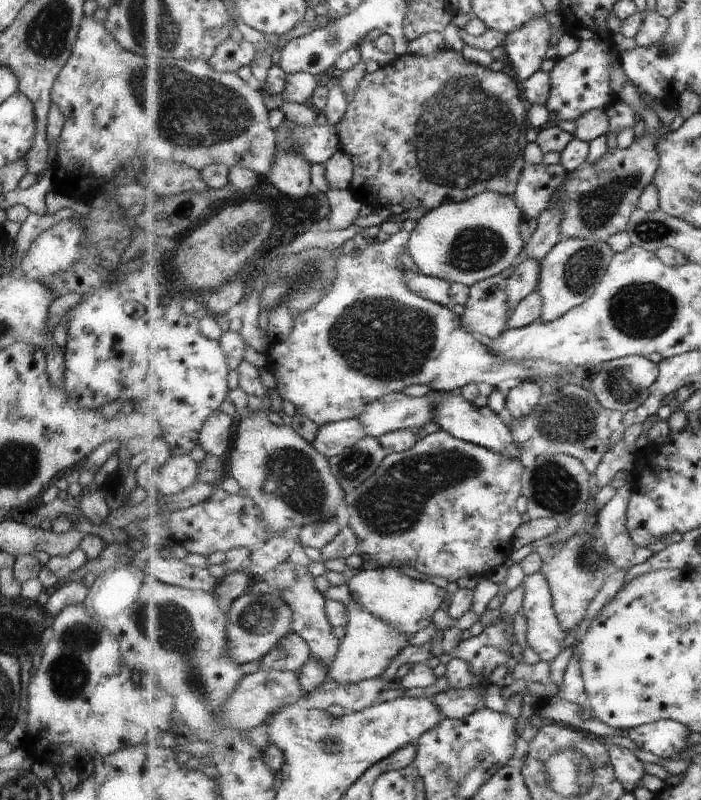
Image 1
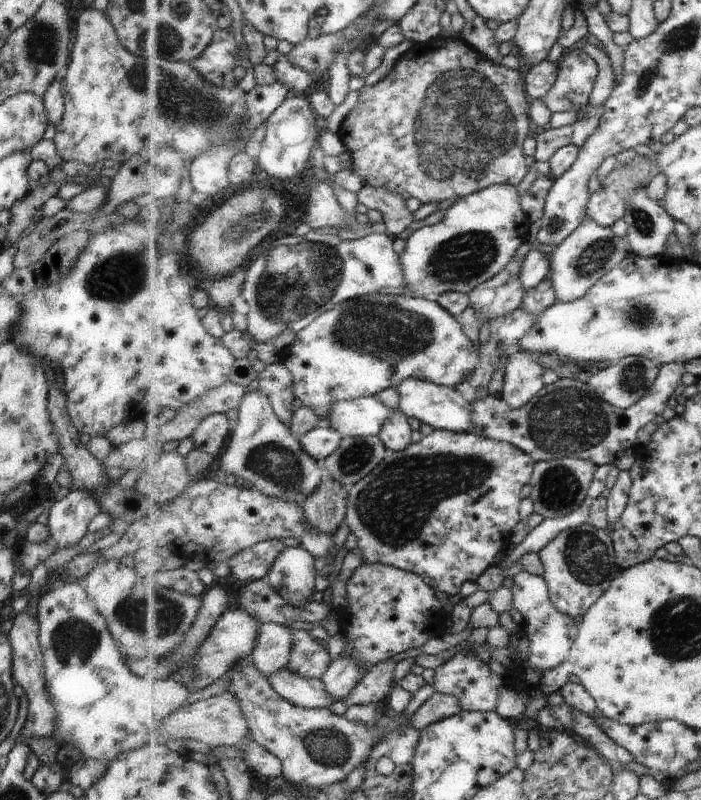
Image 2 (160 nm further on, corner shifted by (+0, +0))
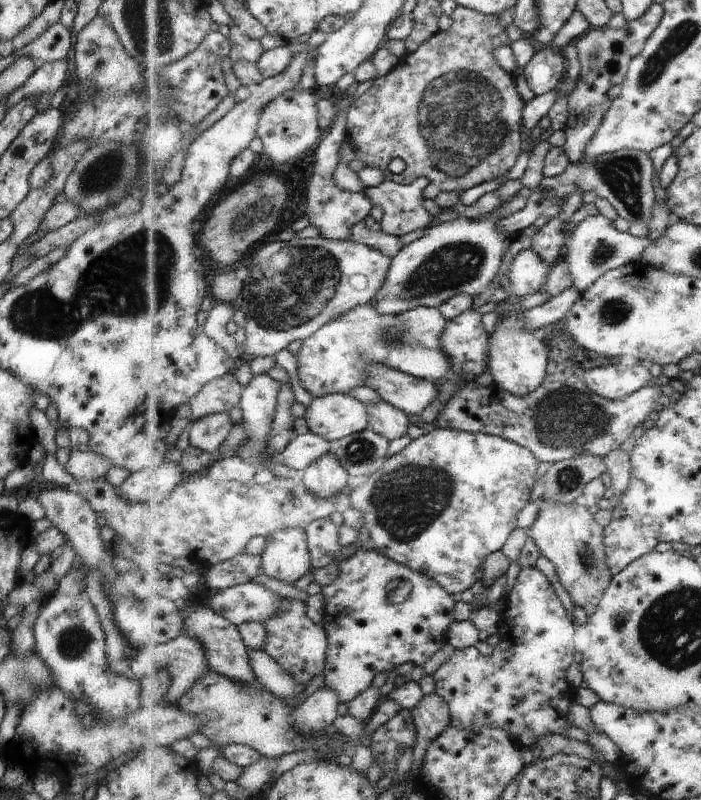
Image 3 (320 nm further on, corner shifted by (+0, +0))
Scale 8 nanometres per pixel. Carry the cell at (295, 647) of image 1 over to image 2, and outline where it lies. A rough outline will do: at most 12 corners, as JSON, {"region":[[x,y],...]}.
{"region":[[261,624],[251,656],[268,677],[288,668],[291,628]]}

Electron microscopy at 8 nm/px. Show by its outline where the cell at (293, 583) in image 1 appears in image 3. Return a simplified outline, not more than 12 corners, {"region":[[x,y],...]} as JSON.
{"region":[[305,529],[268,538],[264,574],[294,584],[313,567]]}

